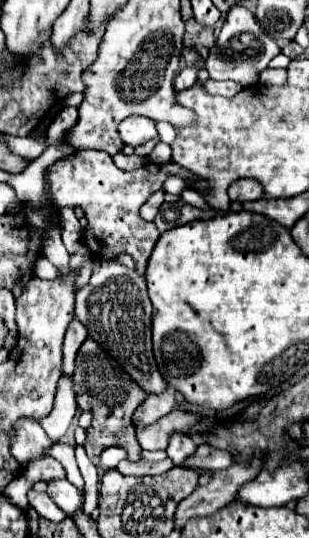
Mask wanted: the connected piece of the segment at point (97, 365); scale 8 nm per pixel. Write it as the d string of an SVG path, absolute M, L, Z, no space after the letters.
M88 337L82 349L78 351L78 361L74 371L74 393L76 393L78 409L92 411L92 425L86 431L88 437L84 443L90 461L98 463L102 451L108 447L122 447L128 453L126 459L140 461L142 447L136 441L136 427L132 425L132 415L146 401L148 393L138 383L134 383L92 337Z

